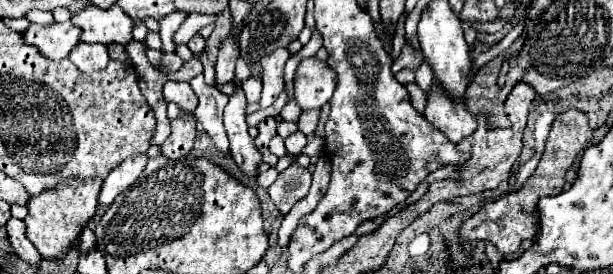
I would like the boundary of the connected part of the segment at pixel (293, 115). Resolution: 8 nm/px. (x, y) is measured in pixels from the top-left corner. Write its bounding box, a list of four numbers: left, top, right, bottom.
[280,100,302,123]

